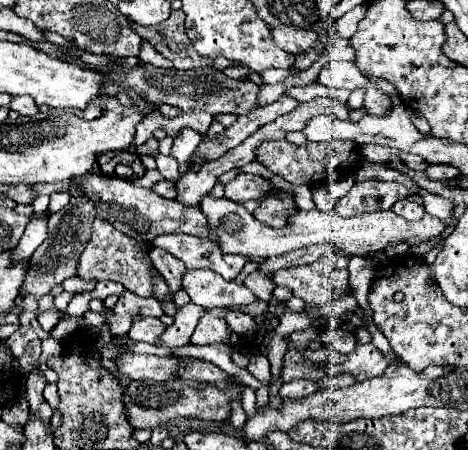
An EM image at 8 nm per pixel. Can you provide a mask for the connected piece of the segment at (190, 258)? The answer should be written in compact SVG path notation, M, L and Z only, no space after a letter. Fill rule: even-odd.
M158 235L150 241L150 245L172 253L186 265L186 269L210 269L230 281L240 275L248 261L248 257L244 255L222 253L210 239L192 235Z

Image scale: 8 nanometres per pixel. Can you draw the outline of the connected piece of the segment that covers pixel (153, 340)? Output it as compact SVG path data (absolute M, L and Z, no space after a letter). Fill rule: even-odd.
M136 315L132 329L130 329L130 337L134 341L146 341L150 345L156 345L160 341L160 335L164 333L164 329L166 329L166 325L160 319Z

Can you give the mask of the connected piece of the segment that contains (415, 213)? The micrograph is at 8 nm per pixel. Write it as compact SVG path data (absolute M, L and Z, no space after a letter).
M404 199L404 201L394 203L392 211L394 211L396 215L400 215L400 217L408 219L408 221L418 221L418 219L426 213L422 205L418 205L416 201L410 201L410 199Z

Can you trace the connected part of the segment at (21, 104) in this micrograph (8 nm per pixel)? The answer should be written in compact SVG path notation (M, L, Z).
M18 95L18 97L12 97L10 105L8 105L12 111L16 111L18 115L36 115L38 113L38 107L34 103L34 99L26 97L26 95Z

